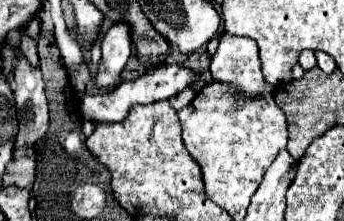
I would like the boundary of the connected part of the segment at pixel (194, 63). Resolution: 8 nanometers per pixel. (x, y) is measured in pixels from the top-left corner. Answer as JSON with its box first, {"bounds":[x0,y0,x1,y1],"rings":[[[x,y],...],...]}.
{"bounds":[182,49,214,93],"rings":[[[198,49],[198,51],[194,51],[194,53],[190,53],[188,55],[188,59],[182,63],[184,67],[190,67],[192,71],[198,71],[198,75],[202,75],[202,81],[198,81],[198,87],[192,87],[194,89],[194,93],[200,89],[202,91],[202,87],[206,87],[206,85],[210,85],[210,83],[214,83],[214,79],[212,79],[212,75],[210,75],[210,53],[208,51],[204,51],[204,49]]]}

